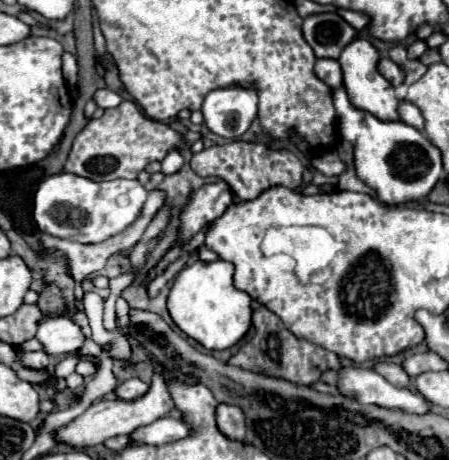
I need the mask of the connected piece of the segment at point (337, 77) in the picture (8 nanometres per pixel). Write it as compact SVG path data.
M317 60L315 74L333 90L343 86L343 72L341 72L341 66L337 60Z

